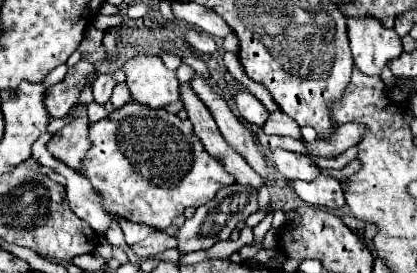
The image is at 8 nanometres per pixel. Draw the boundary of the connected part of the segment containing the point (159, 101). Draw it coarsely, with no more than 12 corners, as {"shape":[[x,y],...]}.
{"shape":[[161,57],[125,65],[133,101],[163,109],[179,101],[181,81]]}

